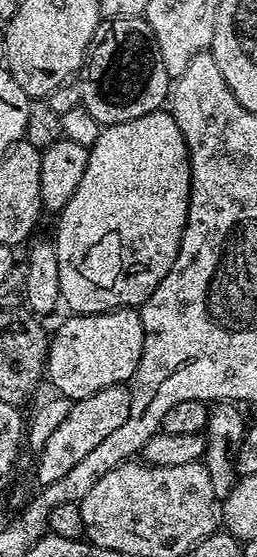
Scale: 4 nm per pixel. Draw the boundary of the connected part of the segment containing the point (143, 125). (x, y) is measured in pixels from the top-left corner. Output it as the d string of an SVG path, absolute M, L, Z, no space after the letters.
M158 108L153 113L142 115L138 119L130 119L126 123L105 125L100 130L98 139L88 150L86 175L82 175L74 196L70 203L66 203L64 210L58 214L60 221L56 225L56 254L58 255L58 287L60 300L65 306L69 305L73 314L77 313L108 313L111 309L127 309L139 307L144 300L166 279L166 271L174 267L174 259L178 259L178 247L182 243L184 228L188 226L188 204L192 198L192 162L188 159L188 144L184 141L178 123L173 119L171 112Z

